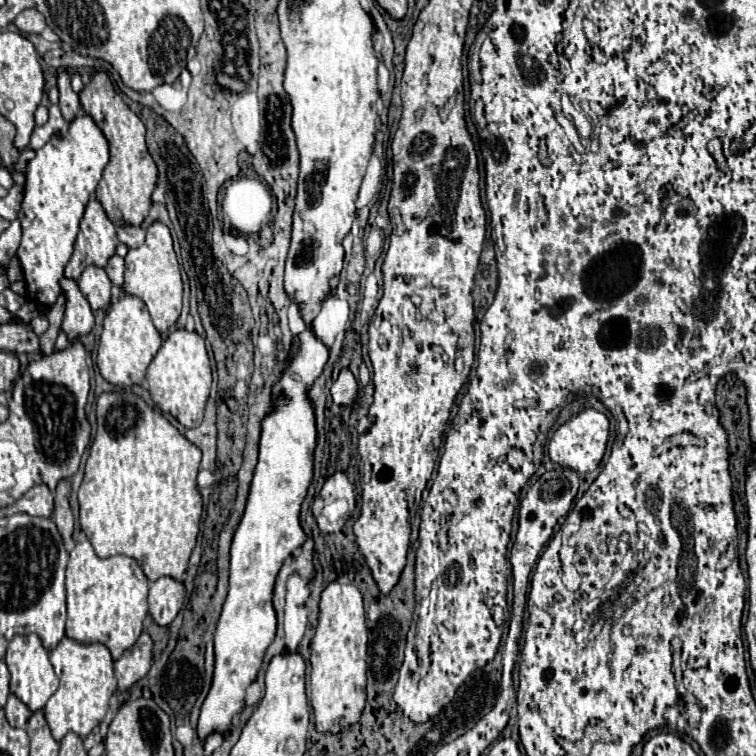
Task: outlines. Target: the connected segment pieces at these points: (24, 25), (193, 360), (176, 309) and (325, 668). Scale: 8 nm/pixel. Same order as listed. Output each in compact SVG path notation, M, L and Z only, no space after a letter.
M26 9L26 11L22 11L22 13L14 19L14 25L16 25L22 33L26 33L26 35L32 35L32 33L40 35L40 33L46 29L44 15L42 15L40 11L36 11L36 9Z
M186 329L172 331L152 359L144 385L150 391L154 405L162 413L170 413L186 429L196 429L202 423L204 407L212 385L210 357L204 347L204 339L198 333L188 333Z
M154 223L146 231L144 245L128 251L126 271L124 271L124 291L126 295L138 297L146 303L150 317L162 335L174 329L176 319L180 317L180 311L182 311L182 275L180 275L176 253L172 249L172 237L166 225Z
M330 583L322 591L320 617L310 655L310 703L318 733L340 733L360 721L366 707L366 647L368 629L360 591L354 585Z

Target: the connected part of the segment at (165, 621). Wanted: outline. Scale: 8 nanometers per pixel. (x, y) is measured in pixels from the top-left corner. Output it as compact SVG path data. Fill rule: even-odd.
M162 577L150 585L150 615L160 627L168 627L184 605L184 585L170 577Z

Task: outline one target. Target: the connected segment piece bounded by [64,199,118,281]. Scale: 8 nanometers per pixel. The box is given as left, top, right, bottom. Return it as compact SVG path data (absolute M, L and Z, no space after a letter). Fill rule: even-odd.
M92 199L86 205L84 217L80 221L80 233L74 245L74 255L66 267L68 279L78 279L82 271L90 265L106 267L108 259L116 253L118 237L112 221L106 217L102 205Z

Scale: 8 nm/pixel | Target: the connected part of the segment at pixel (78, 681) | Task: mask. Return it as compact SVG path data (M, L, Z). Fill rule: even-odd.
M64 637L58 647L50 653L50 663L54 671L58 671L60 687L48 699L44 707L44 717L56 741L62 741L66 733L76 733L82 739L100 725L104 715L108 713L108 701L116 691L116 679L112 673L112 657L108 649L100 643L82 645Z

